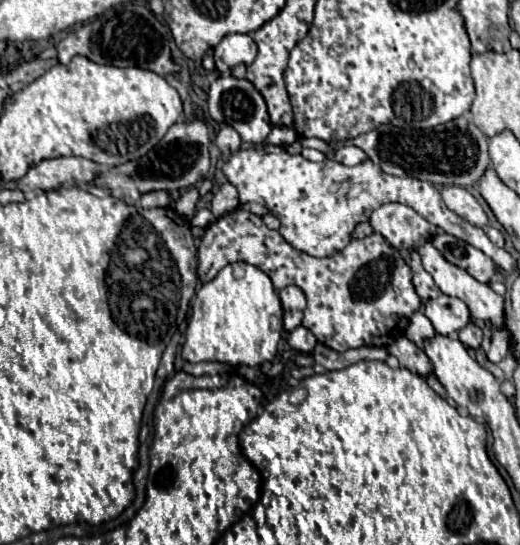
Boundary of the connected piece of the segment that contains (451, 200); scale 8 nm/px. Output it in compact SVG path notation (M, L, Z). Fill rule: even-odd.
M443 187L441 197L445 201L445 205L455 211L459 217L467 219L469 223L477 225L477 227L485 227L487 225L487 215L483 211L483 207L479 205L479 201L463 187Z

